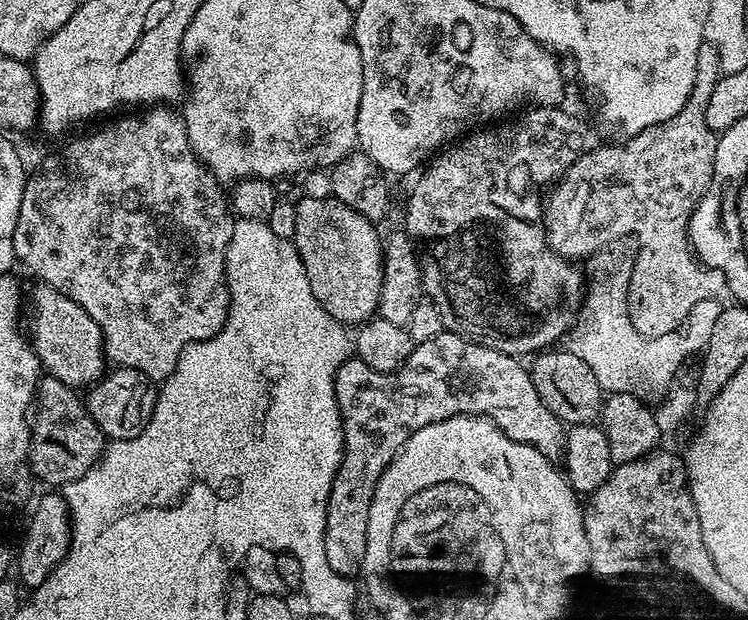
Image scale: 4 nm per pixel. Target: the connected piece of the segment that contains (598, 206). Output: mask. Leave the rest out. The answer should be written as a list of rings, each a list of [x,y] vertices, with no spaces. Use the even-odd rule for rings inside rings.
[[[705,42],[698,54],[698,70],[694,90],[686,106],[674,118],[653,128],[642,130],[636,136],[627,137],[625,144],[608,144],[591,148],[582,153],[568,171],[556,181],[547,193],[544,210],[544,230],[548,234],[548,247],[558,255],[573,262],[580,262],[583,256],[596,252],[604,244],[604,236],[617,232],[624,236],[633,232],[640,236],[640,244],[648,251],[648,308],[649,312],[631,313],[633,326],[644,334],[662,336],[676,332],[691,314],[691,308],[717,295],[715,271],[695,264],[693,249],[688,238],[688,223],[692,211],[710,186],[716,167],[717,133],[710,130],[704,117],[704,107],[708,105],[710,94],[716,81],[720,79],[720,57],[711,43]]]

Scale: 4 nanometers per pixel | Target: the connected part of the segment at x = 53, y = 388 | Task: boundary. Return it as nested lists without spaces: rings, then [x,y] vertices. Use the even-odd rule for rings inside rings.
[[[54,377],[41,379],[30,416],[32,444],[28,448],[30,471],[44,486],[73,484],[95,464],[99,464],[106,451],[106,437],[98,422],[88,413],[87,403],[78,397],[77,389],[63,384]]]

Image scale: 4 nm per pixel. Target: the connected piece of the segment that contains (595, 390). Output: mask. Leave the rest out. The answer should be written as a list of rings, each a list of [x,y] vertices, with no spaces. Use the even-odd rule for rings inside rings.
[[[544,350],[530,364],[534,390],[538,390],[538,398],[546,402],[546,406],[565,425],[591,424],[599,421],[606,399],[606,392],[600,388],[593,370],[586,366],[577,355],[565,350]]]

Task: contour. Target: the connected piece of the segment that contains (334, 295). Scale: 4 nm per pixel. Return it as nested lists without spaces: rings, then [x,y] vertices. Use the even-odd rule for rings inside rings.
[[[308,196],[297,203],[294,234],[291,238],[302,258],[314,298],[333,318],[345,326],[359,326],[377,315],[382,294],[384,245],[382,232],[373,221],[341,200]]]

